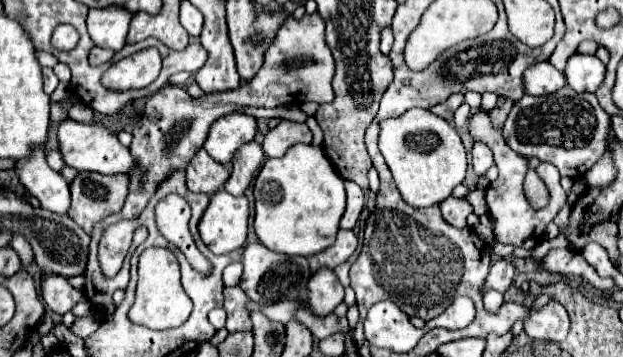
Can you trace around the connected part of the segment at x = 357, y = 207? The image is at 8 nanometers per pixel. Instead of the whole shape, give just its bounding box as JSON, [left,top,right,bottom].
[340,180,364,228]

